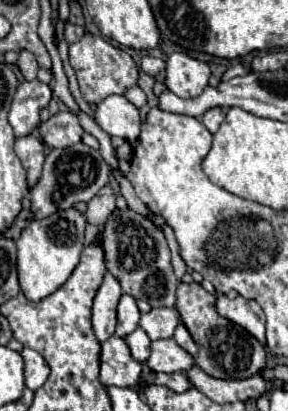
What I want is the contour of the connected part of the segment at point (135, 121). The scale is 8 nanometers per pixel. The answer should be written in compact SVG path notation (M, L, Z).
M109 96L99 102L95 122L111 136L121 136L129 142L139 138L139 110L125 96Z

